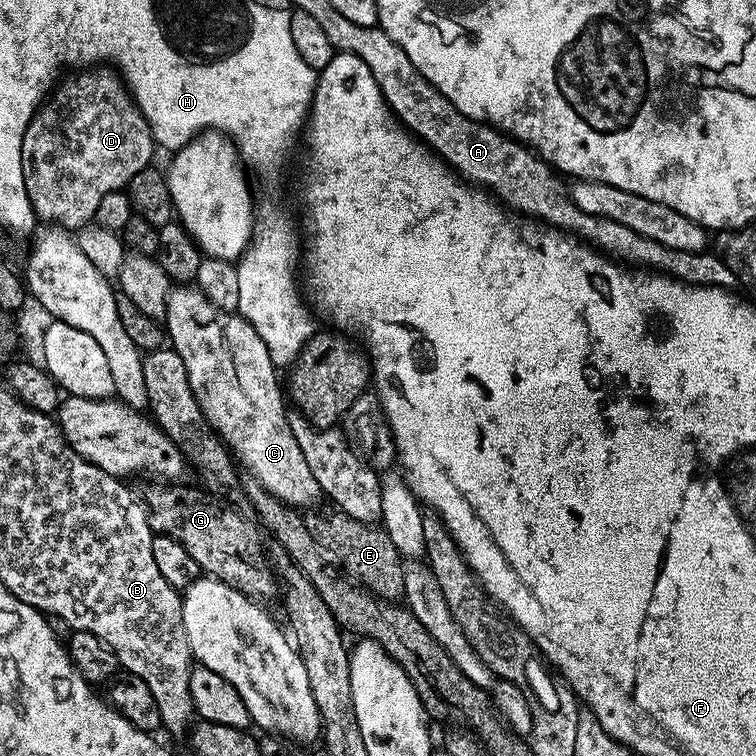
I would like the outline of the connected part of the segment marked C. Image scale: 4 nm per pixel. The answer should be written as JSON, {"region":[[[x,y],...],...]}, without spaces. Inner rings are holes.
{"region":[[[176,286],[169,291],[163,323],[166,325],[170,347],[180,355],[182,362],[186,362],[186,374],[190,378],[198,406],[221,440],[229,449],[234,450],[239,463],[244,463],[251,476],[285,506],[297,510],[308,510],[316,506],[311,504],[322,500],[322,493],[302,455],[302,449],[298,447],[298,438],[294,438],[290,430],[289,413],[284,412],[286,396],[282,391],[282,380],[281,377],[280,380],[276,377],[278,365],[270,358],[266,342],[258,338],[254,326],[250,326],[250,322],[246,322],[236,312],[218,310],[218,306],[210,303],[195,286]]]}

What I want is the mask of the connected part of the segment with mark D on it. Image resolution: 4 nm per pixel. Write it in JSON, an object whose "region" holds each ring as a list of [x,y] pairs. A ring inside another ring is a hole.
{"region":[[[88,66],[77,72],[80,72],[77,76],[66,77],[67,75],[65,75],[59,81],[59,84],[61,83],[60,89],[58,89],[58,84],[55,91],[36,109],[36,113],[32,116],[32,121],[26,126],[26,134],[22,138],[22,174],[24,175],[26,194],[32,203],[32,211],[36,213],[37,217],[45,225],[69,230],[79,230],[95,221],[96,211],[98,210],[98,205],[102,202],[102,198],[111,192],[127,189],[130,178],[134,178],[134,174],[138,174],[138,170],[149,167],[153,163],[152,151],[157,151],[158,148],[156,141],[152,138],[152,127],[146,122],[146,118],[133,102],[132,95],[125,88],[119,72],[108,66]]]}

